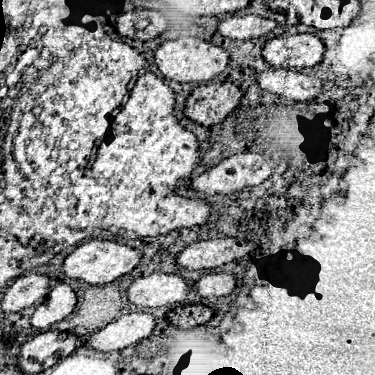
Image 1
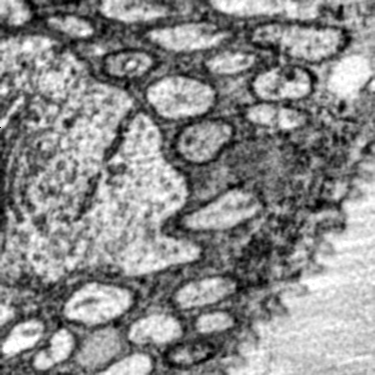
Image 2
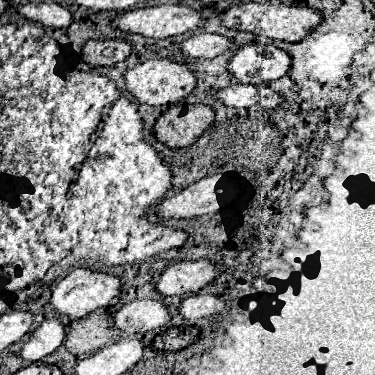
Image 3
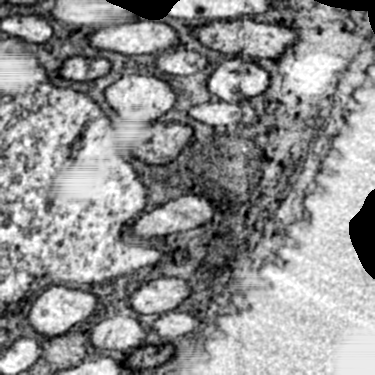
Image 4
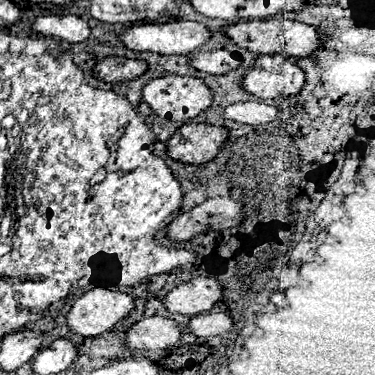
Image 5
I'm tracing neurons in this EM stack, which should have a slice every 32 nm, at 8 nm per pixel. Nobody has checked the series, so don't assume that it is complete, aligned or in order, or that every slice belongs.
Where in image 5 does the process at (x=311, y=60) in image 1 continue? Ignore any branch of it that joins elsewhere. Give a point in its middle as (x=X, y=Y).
(x=274, y=77)

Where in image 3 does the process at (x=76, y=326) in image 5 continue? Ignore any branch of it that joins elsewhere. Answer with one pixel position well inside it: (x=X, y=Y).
(x=82, y=291)

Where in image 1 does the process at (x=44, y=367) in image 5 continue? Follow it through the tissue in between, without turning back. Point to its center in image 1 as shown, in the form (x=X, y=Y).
(x=63, y=299)

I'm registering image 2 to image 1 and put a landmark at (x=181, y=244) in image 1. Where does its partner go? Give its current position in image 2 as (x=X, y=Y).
(x=180, y=281)

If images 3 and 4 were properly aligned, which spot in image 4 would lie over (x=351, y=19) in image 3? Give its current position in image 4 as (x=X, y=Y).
(x=334, y=38)

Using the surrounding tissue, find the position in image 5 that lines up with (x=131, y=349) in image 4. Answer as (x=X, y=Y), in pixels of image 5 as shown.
(x=171, y=348)

